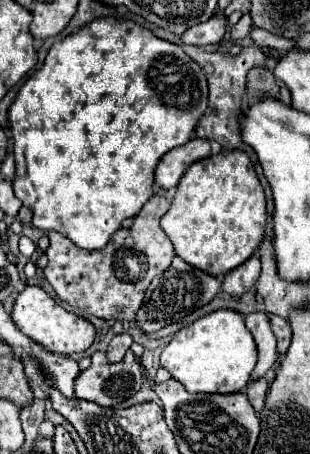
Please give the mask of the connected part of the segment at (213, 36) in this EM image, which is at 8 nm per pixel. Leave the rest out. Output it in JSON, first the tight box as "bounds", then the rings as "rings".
{"bounds":[182,17,226,47],"rings":[[[212,17],[206,23],[194,25],[188,31],[182,33],[182,43],[184,45],[196,45],[196,47],[204,47],[204,45],[214,45],[220,43],[222,37],[226,33],[226,21],[224,17]]]}

